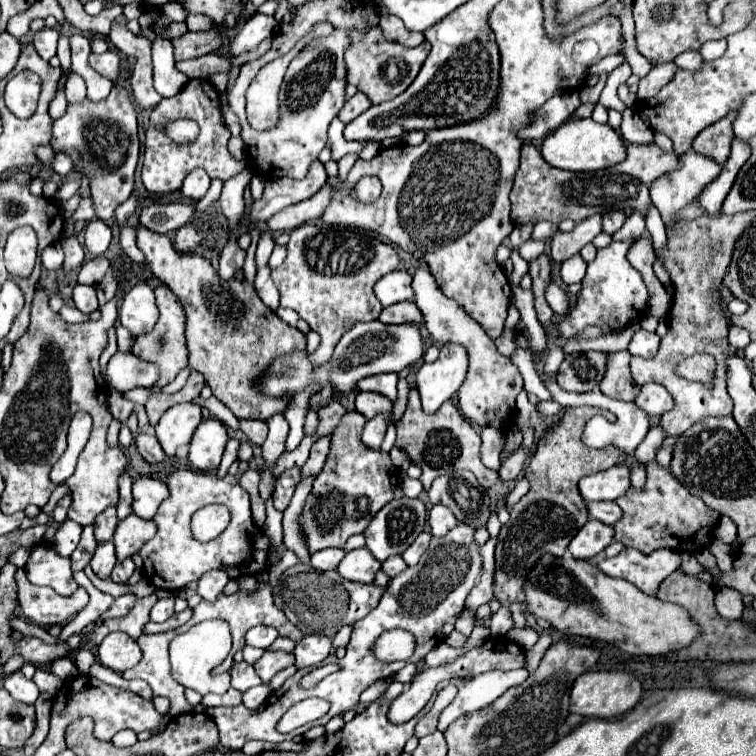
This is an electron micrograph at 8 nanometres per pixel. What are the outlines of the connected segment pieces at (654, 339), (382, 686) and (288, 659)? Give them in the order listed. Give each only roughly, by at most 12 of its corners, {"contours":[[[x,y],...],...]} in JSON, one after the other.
{"contours":[[[640,329],[628,345],[634,357],[654,357],[660,337]],[[389,679],[377,681],[364,690],[360,702],[369,705],[386,692]],[[266,651],[254,665],[264,683],[294,665],[292,653]]]}

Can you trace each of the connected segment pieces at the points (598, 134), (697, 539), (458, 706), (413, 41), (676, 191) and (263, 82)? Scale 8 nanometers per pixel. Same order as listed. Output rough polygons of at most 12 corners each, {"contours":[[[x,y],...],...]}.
{"contours":[[[570,119],[542,143],[566,171],[600,171],[624,161],[610,125]],[[648,463],[616,499],[614,539],[650,553],[674,535],[706,547],[720,515]],[[526,669],[452,679],[460,691],[440,713],[438,731],[524,683]],[[394,15],[380,17],[384,37],[406,47],[424,41],[422,33],[408,31]],[[694,151],[650,185],[666,229],[694,203],[720,165]],[[316,23],[282,58],[266,64],[248,87],[246,113],[256,131],[276,127],[278,91],[296,53],[334,31]]]}

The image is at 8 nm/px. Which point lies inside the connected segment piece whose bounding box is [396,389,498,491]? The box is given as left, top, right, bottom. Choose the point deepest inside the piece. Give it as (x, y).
(439, 444)

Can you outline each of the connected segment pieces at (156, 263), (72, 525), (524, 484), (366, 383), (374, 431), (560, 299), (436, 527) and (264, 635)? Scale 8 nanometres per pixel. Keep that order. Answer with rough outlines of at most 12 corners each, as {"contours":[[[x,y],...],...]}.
{"contours":[[[140,225],[150,273],[184,309],[188,367],[238,419],[292,397],[258,383],[306,335],[252,283]],[[68,519],[54,537],[60,555],[70,555],[82,533],[82,525]],[[518,480],[506,505],[516,504],[529,491],[529,481]],[[396,373],[364,377],[360,391],[376,391],[396,401]],[[384,417],[368,421],[362,433],[364,445],[380,449],[388,423]],[[556,283],[548,285],[546,299],[558,315],[568,315],[572,305]],[[444,505],[430,509],[434,537],[444,537],[458,523]],[[256,625],[246,633],[246,645],[266,649],[278,637],[274,627]]]}

